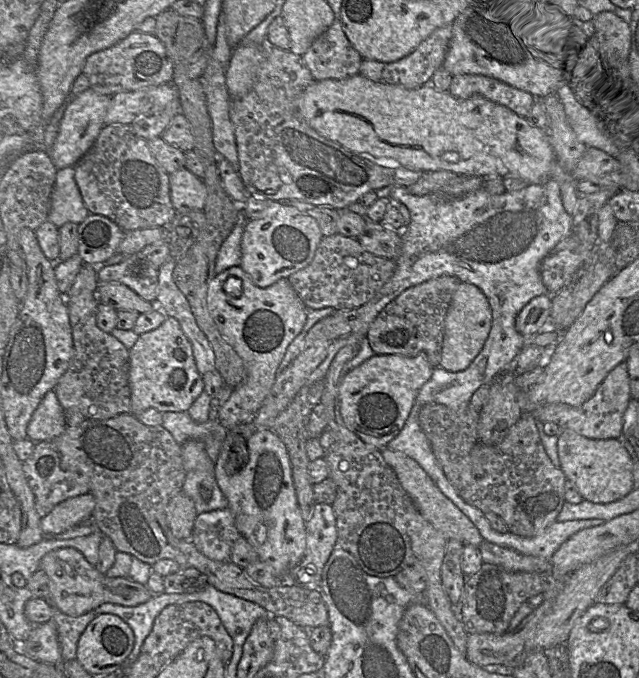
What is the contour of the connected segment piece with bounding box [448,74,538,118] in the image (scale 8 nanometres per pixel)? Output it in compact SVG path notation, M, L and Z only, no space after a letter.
M477 74L453 76L448 92L460 99L481 95L509 108L523 118L529 116L533 105L538 100L530 93L512 87L500 80Z

